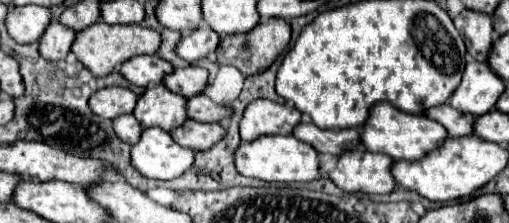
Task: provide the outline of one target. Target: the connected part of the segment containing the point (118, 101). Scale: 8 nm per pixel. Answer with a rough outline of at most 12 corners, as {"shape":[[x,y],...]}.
{"shape":[[130,88],[96,90],[88,106],[96,116],[130,114],[136,94]]}

